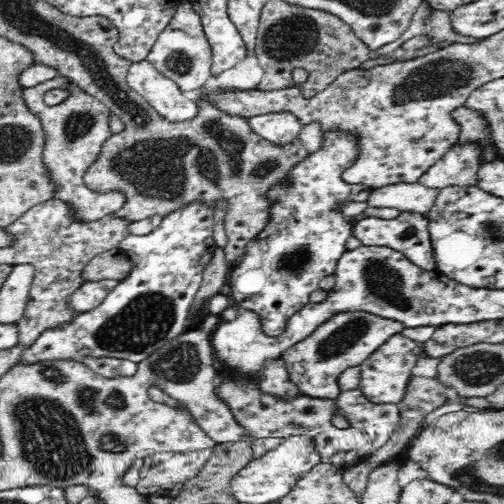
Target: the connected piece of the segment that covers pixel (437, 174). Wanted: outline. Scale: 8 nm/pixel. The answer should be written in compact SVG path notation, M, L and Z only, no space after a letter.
M456 144L419 179L427 188L453 186L470 187L476 184L476 170L481 162L479 144Z

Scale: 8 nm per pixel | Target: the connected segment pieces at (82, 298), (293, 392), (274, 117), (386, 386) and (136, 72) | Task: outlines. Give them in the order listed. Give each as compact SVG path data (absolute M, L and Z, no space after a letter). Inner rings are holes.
M104 279L97 281L85 281L76 292L72 292L68 305L76 313L88 312L92 308L102 304L102 301L114 290L119 280Z
M280 357L272 359L259 375L260 390L266 395L290 399L301 396L301 391L288 377L288 371L284 359Z
M270 112L249 119L251 128L272 144L292 144L299 138L301 121L291 112Z
M402 333L392 335L378 350L374 350L360 367L360 385L358 390L373 404L400 403L407 392L412 378L412 368L420 360L424 348L421 343L414 341Z
M148 60L129 66L127 85L170 122L184 122L198 114L198 103L188 100L184 91Z

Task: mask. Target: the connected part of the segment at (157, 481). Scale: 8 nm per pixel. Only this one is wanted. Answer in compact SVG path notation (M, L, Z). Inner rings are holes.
M213 450L195 452L158 452L143 460L135 489L149 495L174 497L186 480L194 478L212 457Z

